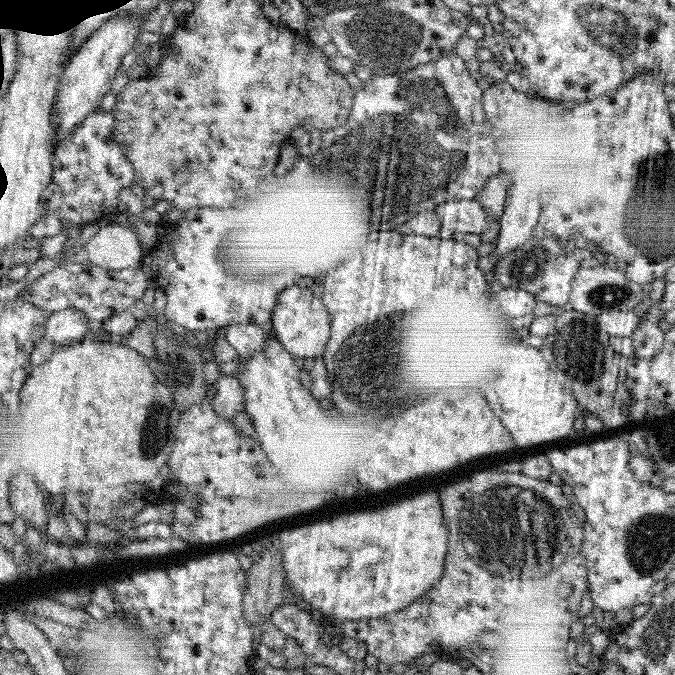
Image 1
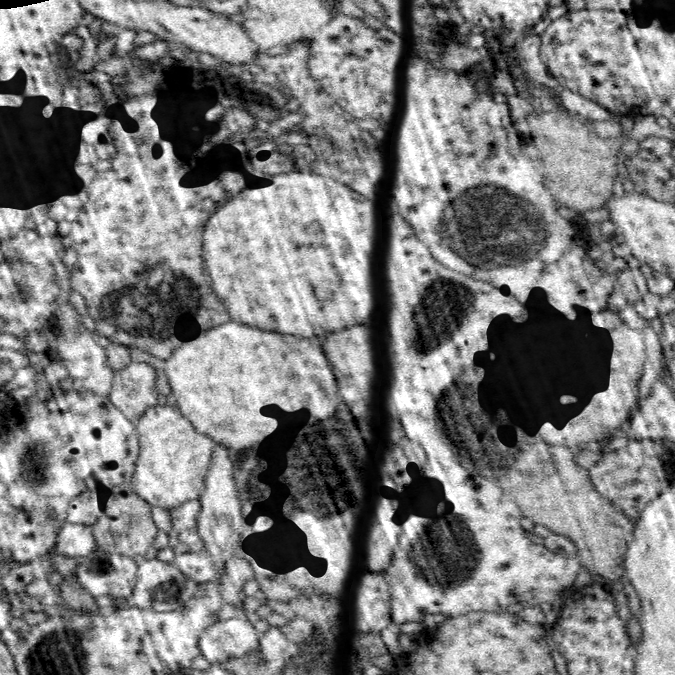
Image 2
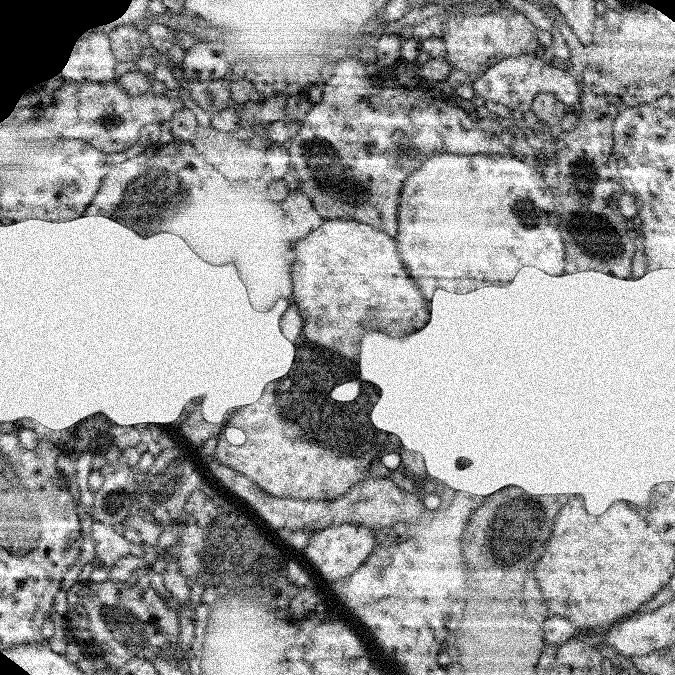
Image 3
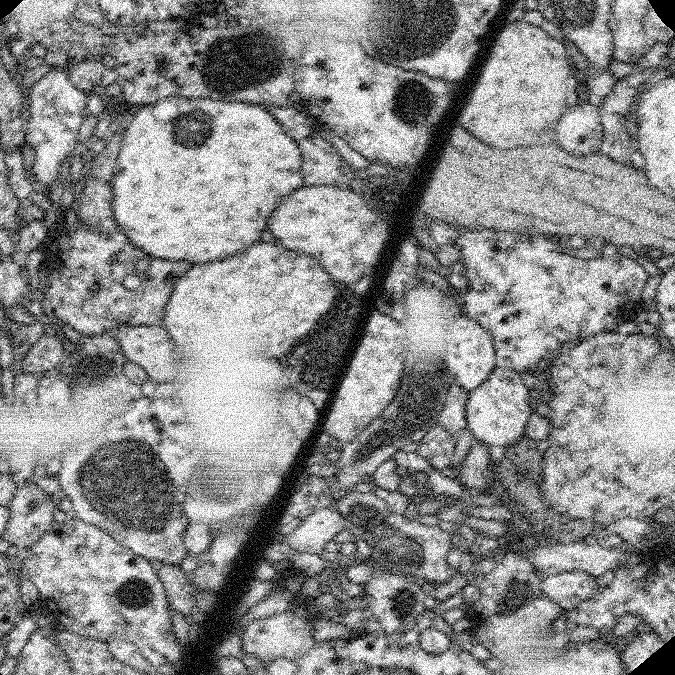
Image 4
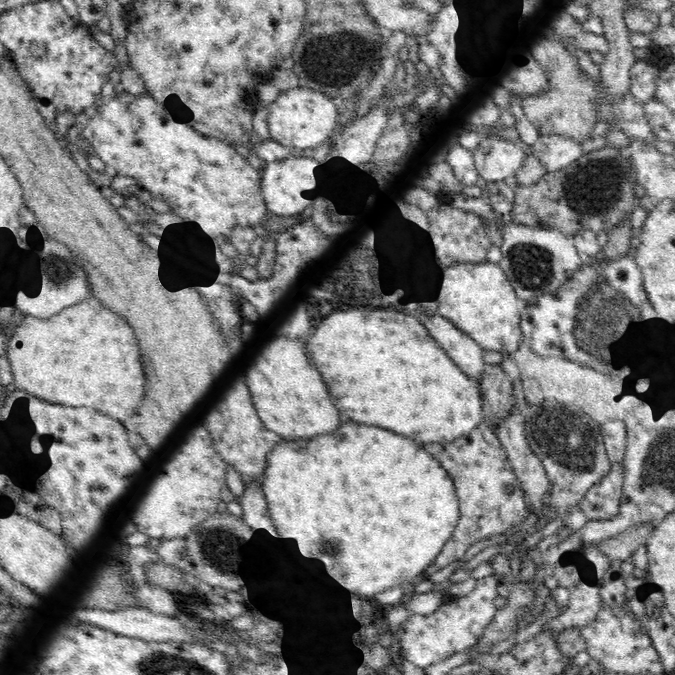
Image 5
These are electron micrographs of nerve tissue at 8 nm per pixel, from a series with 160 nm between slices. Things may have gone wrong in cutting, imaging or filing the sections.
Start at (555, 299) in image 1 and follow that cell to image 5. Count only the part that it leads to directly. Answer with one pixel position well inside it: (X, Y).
(496, 159)

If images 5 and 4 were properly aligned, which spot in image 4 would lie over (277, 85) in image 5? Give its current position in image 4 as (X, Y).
(541, 428)

